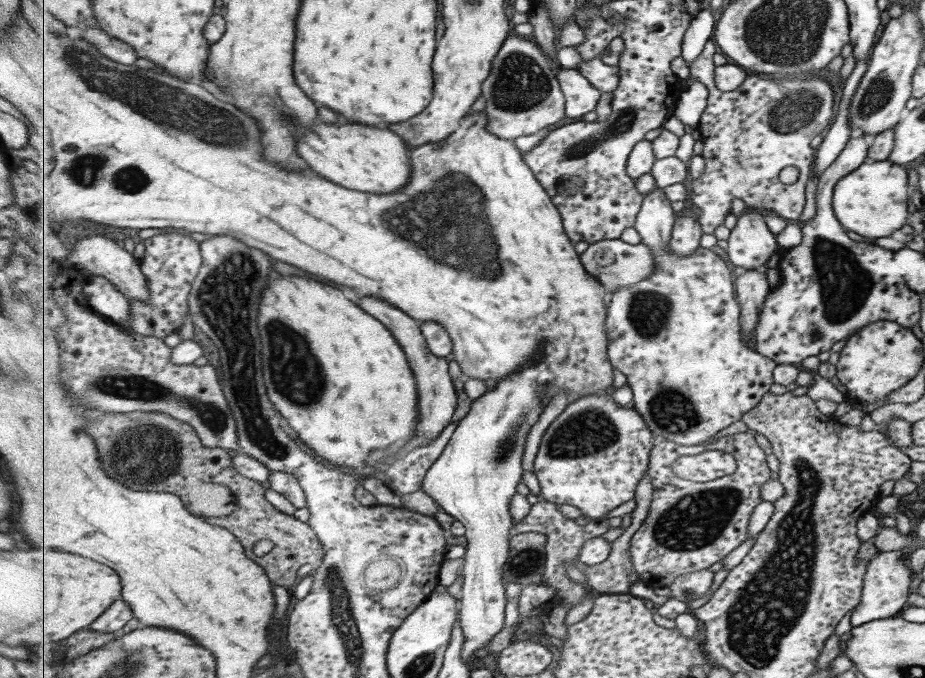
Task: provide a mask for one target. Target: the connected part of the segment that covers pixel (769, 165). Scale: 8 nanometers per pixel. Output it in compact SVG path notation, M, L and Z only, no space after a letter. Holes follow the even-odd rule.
M709 41L705 45L705 50L699 55L699 58L693 62L690 66L689 77L687 77L683 82L685 82L685 91L688 90L688 86L695 80L699 79L707 88L710 90L710 95L708 96L708 105L703 113L703 117L701 117L700 126L697 129L696 135L700 137L704 142L704 153L702 154L705 157L705 174L698 178L697 180L688 180L689 188L690 188L690 198L688 204L690 205L687 208L683 208L681 212L675 212L676 219L678 217L682 217L685 215L693 215L695 219L702 224L702 228L704 229L705 234L714 234L714 232L719 228L719 226L723 225L725 222L725 218L731 214L731 204L733 204L733 200L735 198L740 198L746 204L747 209L751 208L766 208L770 211L773 211L782 217L785 217L788 220L797 221L799 216L801 216L801 208L803 208L803 186L807 186L809 180L809 172L811 172L811 162L813 162L813 150L809 148L809 140L811 140L811 136L815 137L815 134L819 134L825 126L827 126L827 122L833 118L833 110L831 110L831 104L833 104L833 96L831 96L831 90L829 90L829 84L825 82L825 80L819 80L819 78L809 78L809 80L805 80L804 77L796 77L793 80L782 80L777 78L777 76L769 75L769 74L761 74L759 75L751 75L748 79L735 91L725 92L724 89L719 88L716 85L715 79L715 67L713 66L713 44L715 42ZM787 166L795 166L799 170L799 178L792 184L783 184L781 180L779 180L779 174L781 174L781 170L783 168L787 168Z

